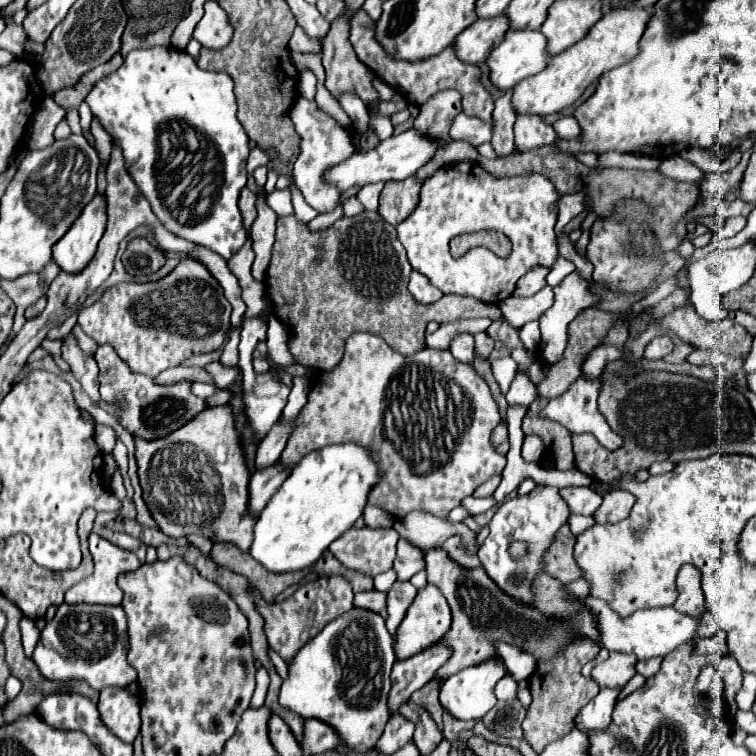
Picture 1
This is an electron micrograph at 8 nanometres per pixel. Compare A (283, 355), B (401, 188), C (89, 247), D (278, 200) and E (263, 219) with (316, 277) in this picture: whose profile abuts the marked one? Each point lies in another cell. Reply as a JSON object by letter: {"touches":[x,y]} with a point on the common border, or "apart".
{"A":{"touches":[287,335]},"B":{"touches":[385,220]},"C":"apart","D":{"touches":[285,215]},"E":{"touches":[271,248]}}

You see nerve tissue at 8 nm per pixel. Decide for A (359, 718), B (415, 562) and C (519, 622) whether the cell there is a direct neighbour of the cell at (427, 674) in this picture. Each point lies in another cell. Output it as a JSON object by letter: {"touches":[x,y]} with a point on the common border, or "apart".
{"A":{"touches":[390,688]},"B":"apart","C":{"touches":[446,659]}}

